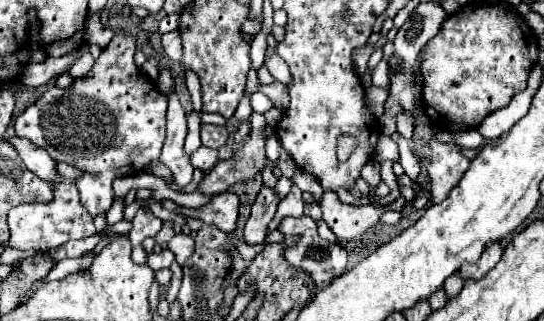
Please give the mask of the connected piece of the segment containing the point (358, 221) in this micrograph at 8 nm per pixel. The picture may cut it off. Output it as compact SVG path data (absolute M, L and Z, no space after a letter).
M326 190L323 193L321 210L323 210L323 220L327 222L327 226L341 240L355 240L365 230L373 228L381 218L379 208L375 208L375 206L345 206L337 200L336 192Z

